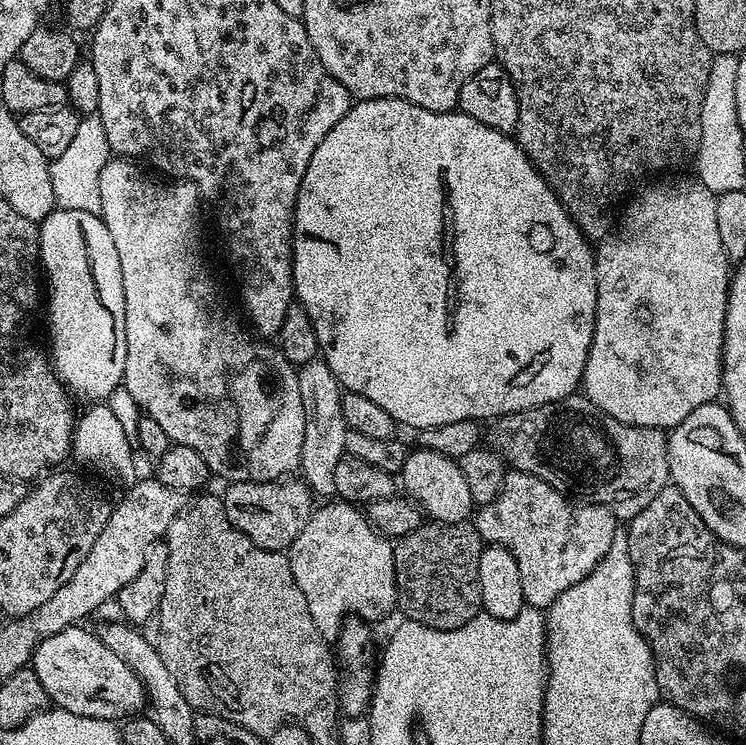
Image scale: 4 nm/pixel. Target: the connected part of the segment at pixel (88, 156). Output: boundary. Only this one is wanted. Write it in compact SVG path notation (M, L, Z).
M85 115L81 119L78 131L74 134L74 139L70 141L70 146L48 165L50 186L54 186L56 208L99 213L102 206L100 189L102 166L106 166L112 155L113 150L106 138L106 130L102 126L99 115Z

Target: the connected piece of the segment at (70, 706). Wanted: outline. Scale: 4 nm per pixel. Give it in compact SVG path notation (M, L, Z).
M84 626L67 628L42 641L30 667L49 701L70 714L120 722L145 707L144 684L139 675L104 645L95 631L87 632Z

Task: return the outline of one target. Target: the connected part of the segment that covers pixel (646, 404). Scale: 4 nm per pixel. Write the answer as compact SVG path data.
M680 176L677 180L664 180L668 178L660 178L656 188L644 188L640 192L640 196L636 196L632 200L632 204L625 203L622 211L618 216L618 223L613 227L612 231L595 245L594 251L596 254L596 293L598 294L598 306L596 307L596 321L594 322L594 338L590 346L590 354L586 358L586 366L584 367L584 378L582 381L583 395L588 397L590 402L594 402L594 406L598 406L598 410L602 410L610 418L618 418L618 422L623 424L633 424L639 428L663 428L671 430L677 428L682 421L689 419L699 410L703 404L711 402L715 396L719 397L722 392L724 379L722 378L722 354L724 353L724 327L726 326L726 306L728 305L728 285L730 283L730 261L726 250L722 246L722 238L718 235L718 217L714 211L716 205L717 193L712 192L703 184L699 178L691 178Z

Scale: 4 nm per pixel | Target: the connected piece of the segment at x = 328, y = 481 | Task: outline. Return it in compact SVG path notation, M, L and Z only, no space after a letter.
M317 358L308 364L299 365L298 390L302 394L302 406L306 414L306 434L302 438L302 454L300 455L298 472L317 497L332 498L336 496L334 470L337 468L340 459L346 455L344 447L346 446L346 434L349 432L346 426L346 418L342 418L342 389L334 378L330 366L326 366L323 359Z

